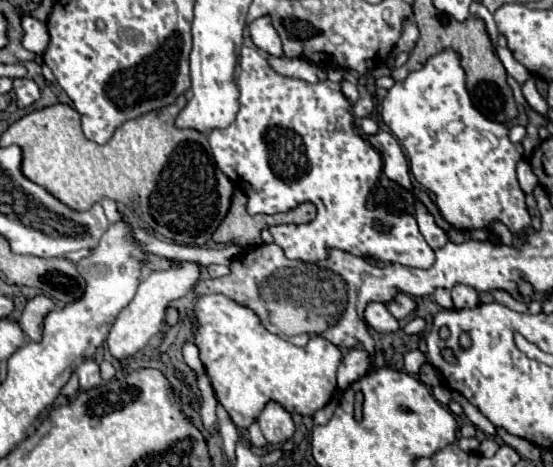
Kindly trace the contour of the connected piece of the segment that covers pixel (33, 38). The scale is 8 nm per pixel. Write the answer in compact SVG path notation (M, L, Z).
M24 16L22 18L22 30L24 30L24 38L22 38L22 46L26 50L32 50L36 54L42 54L48 46L48 28L44 22L32 18L32 16Z

